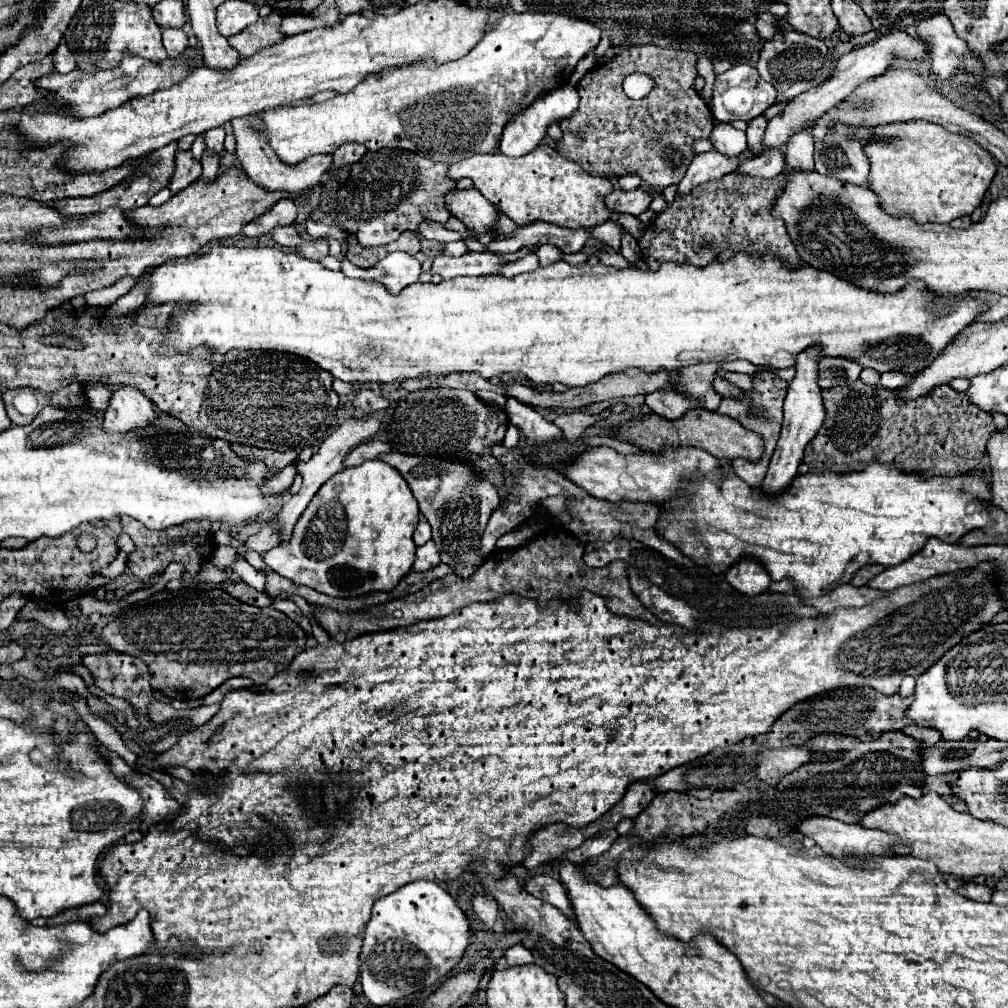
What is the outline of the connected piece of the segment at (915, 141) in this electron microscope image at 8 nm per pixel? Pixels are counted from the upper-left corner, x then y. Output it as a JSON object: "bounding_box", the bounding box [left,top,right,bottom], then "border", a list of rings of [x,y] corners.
{"bounding_box":[864,121,996,223],"border":[[[906,121],[880,125],[874,129],[874,133],[878,133],[880,137],[898,139],[890,143],[872,141],[870,145],[864,145],[864,153],[870,159],[870,187],[880,197],[882,207],[888,213],[908,213],[922,223],[950,223],[956,217],[970,215],[982,203],[982,197],[996,175],[996,161],[986,149],[978,147],[976,141],[966,135],[942,129],[942,125],[934,125],[928,121]]]}

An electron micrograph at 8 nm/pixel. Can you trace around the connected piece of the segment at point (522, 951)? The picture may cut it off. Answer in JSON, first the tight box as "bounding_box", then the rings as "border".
{"bounding_box":[504,945,532,967],"border":[[[512,945],[506,953],[504,953],[504,959],[506,959],[506,965],[512,967],[512,965],[522,965],[522,963],[532,963],[532,957],[528,953],[528,949],[524,945]]]}

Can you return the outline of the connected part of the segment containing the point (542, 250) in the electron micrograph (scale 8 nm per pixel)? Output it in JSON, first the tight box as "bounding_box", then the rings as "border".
{"bounding_box":[538,245,562,267],"border":[[[542,245],[542,247],[538,247],[538,259],[540,259],[540,265],[546,267],[546,265],[552,265],[552,263],[560,261],[562,251],[554,245]]]}

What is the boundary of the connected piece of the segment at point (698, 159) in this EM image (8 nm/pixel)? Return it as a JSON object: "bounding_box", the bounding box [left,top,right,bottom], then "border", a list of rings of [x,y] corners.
{"bounding_box":[678,149,754,195],"border":[[[748,149],[742,153],[742,157],[734,157],[734,161],[730,161],[730,157],[724,157],[718,151],[696,155],[692,159],[688,171],[684,173],[682,181],[678,183],[678,193],[680,195],[688,195],[696,185],[702,185],[702,183],[708,183],[708,181],[716,181],[716,179],[728,175],[730,171],[736,169],[738,161],[742,161],[746,157],[754,157],[754,155]]]}

